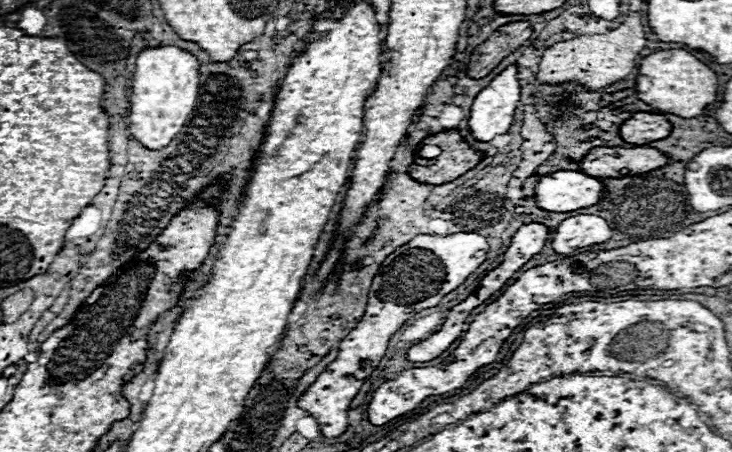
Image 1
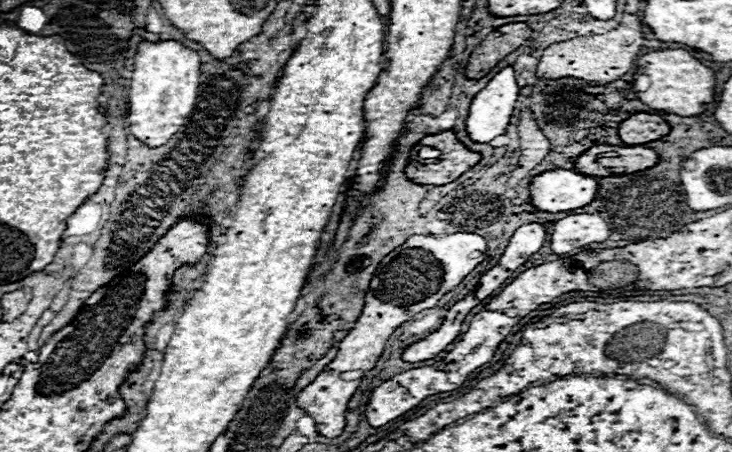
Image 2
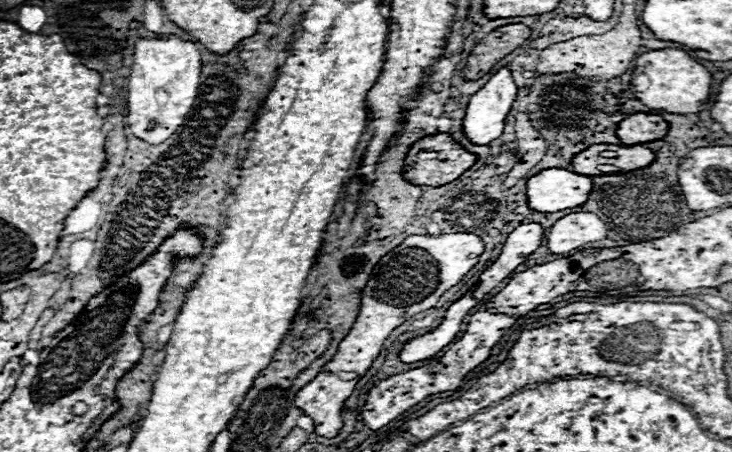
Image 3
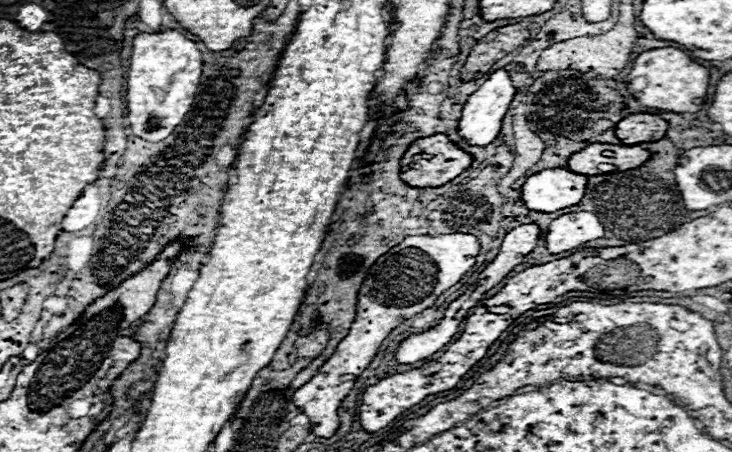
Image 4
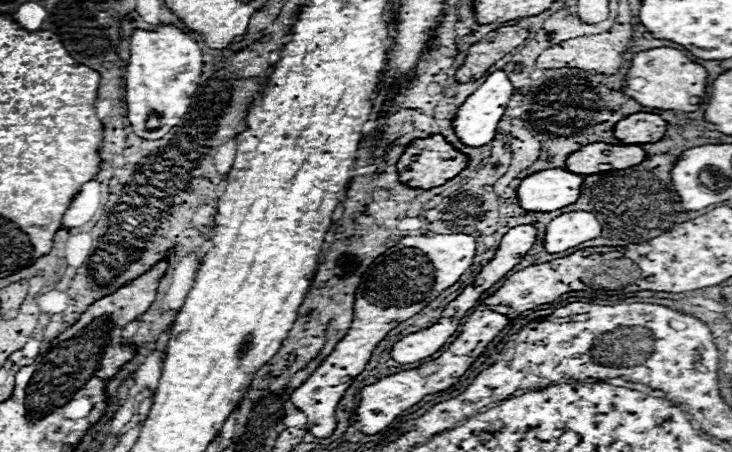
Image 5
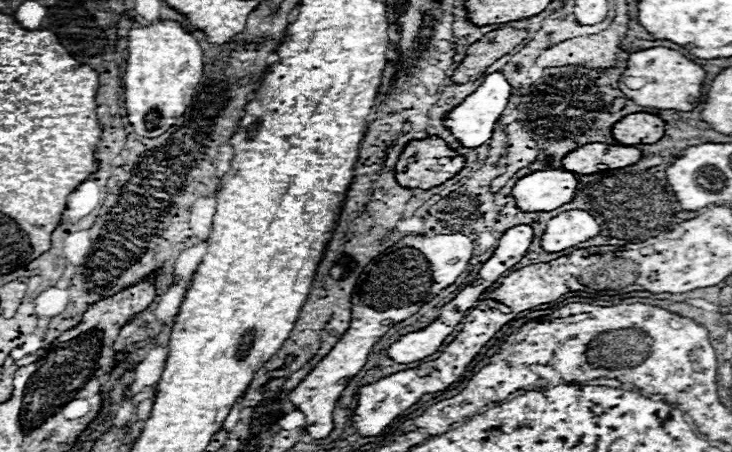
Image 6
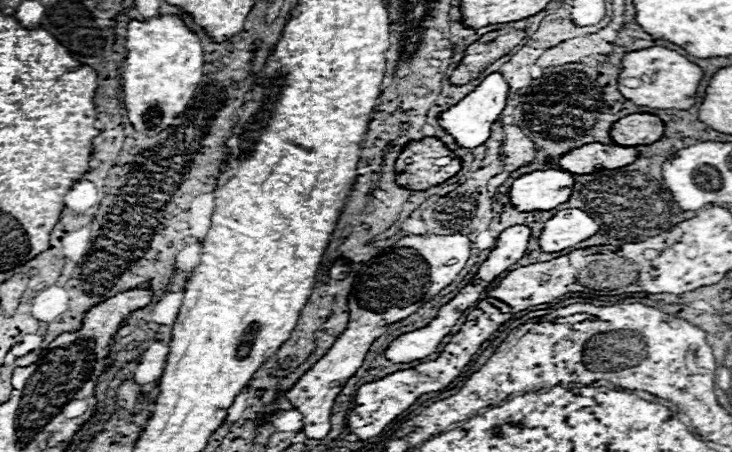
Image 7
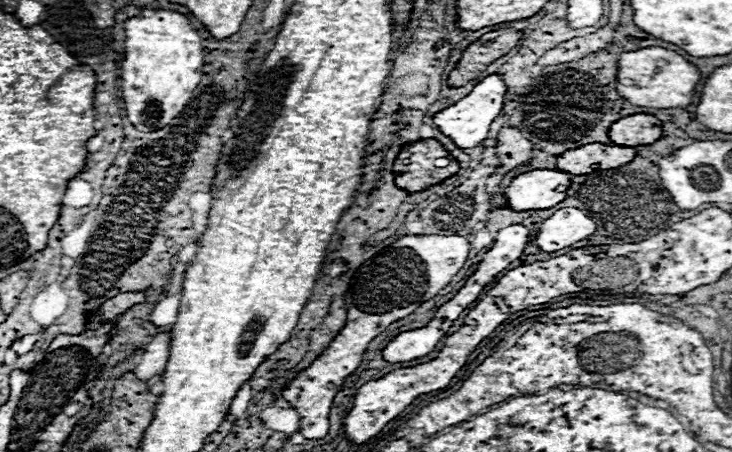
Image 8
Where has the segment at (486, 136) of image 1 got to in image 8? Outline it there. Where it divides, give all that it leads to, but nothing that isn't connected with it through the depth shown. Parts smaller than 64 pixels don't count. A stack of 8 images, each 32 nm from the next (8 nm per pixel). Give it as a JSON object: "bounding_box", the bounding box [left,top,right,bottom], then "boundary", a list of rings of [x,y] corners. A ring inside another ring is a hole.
{"bounding_box":[432,74,506,150],"boundary":[[[490,74],[482,82],[478,82],[468,96],[464,96],[456,104],[444,108],[442,112],[434,114],[432,120],[440,128],[442,134],[446,134],[454,140],[454,144],[458,148],[462,148],[462,150],[474,148],[478,142],[482,142],[488,136],[488,128],[490,128],[492,120],[500,114],[500,110],[504,106],[504,94],[506,94],[506,84],[500,80],[498,74]]]}

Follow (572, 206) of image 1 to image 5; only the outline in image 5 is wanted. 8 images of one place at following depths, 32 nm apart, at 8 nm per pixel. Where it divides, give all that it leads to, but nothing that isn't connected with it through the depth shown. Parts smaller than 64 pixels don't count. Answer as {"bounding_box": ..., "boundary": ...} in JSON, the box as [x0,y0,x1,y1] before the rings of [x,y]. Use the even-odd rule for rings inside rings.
{"bounding_box":[516,168,582,212],"boundary":[[[548,168],[526,176],[516,188],[518,202],[528,212],[554,212],[576,202],[582,176],[564,168]]]}

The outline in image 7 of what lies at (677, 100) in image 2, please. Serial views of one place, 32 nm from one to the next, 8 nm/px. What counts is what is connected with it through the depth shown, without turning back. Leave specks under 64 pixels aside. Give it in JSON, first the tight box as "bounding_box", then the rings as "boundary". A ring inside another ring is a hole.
{"bounding_box":[618,46,702,110],"boundary":[[[652,46],[652,48],[624,54],[622,72],[618,76],[618,90],[624,98],[634,102],[636,106],[650,106],[650,108],[660,108],[660,110],[668,110],[668,108],[688,110],[690,106],[694,106],[700,80],[702,80],[702,70],[696,64],[692,64],[690,60],[686,60],[674,50]],[[624,78],[638,78],[642,84],[638,88],[628,90],[628,86],[622,84]]]}

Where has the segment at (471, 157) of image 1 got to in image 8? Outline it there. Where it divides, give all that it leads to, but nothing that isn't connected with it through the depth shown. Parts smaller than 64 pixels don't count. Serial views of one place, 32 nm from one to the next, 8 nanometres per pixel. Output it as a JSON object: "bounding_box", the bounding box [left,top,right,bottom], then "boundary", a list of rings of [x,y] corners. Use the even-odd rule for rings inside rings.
{"bounding_box":[394,138,458,192],"boundary":[[[434,138],[404,144],[394,160],[394,184],[406,192],[420,192],[458,172],[458,162]],[[436,158],[448,158],[446,166],[436,168]]]}

